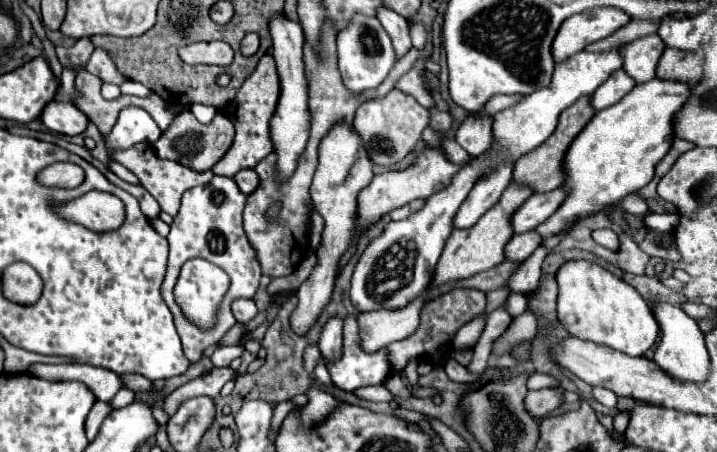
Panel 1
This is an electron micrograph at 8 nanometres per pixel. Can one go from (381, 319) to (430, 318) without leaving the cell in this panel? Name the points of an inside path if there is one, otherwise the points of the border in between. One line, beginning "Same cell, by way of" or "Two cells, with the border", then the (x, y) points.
Two cells, with the border (385, 349), (393, 342), (408, 338), (418, 328), (420, 313), (427, 300)

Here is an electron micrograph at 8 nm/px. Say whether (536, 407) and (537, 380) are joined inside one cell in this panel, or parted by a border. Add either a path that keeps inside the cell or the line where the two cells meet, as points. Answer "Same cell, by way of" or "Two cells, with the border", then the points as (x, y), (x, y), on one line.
Two cells, with the border (528, 391), (537, 391), (543, 388), (557, 388), (561, 386)

